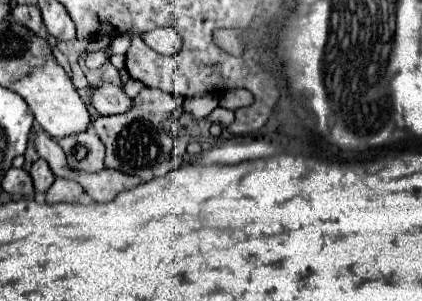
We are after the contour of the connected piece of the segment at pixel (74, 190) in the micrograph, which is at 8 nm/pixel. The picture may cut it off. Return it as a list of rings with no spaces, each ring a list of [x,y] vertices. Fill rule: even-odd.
[[[55,179],[51,189],[47,191],[47,203],[77,203],[83,195],[83,187],[69,179]]]

